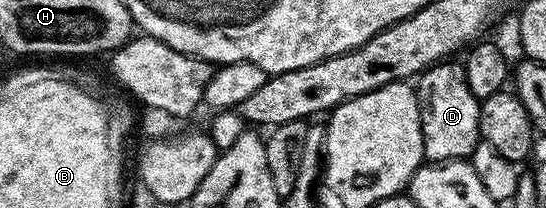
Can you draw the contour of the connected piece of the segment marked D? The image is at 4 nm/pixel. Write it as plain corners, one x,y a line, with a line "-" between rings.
443,60
431,66
416,82
422,121
422,157
430,164
469,159
480,141
478,136
480,100
468,88
465,65
461,61
454,61
458,60

